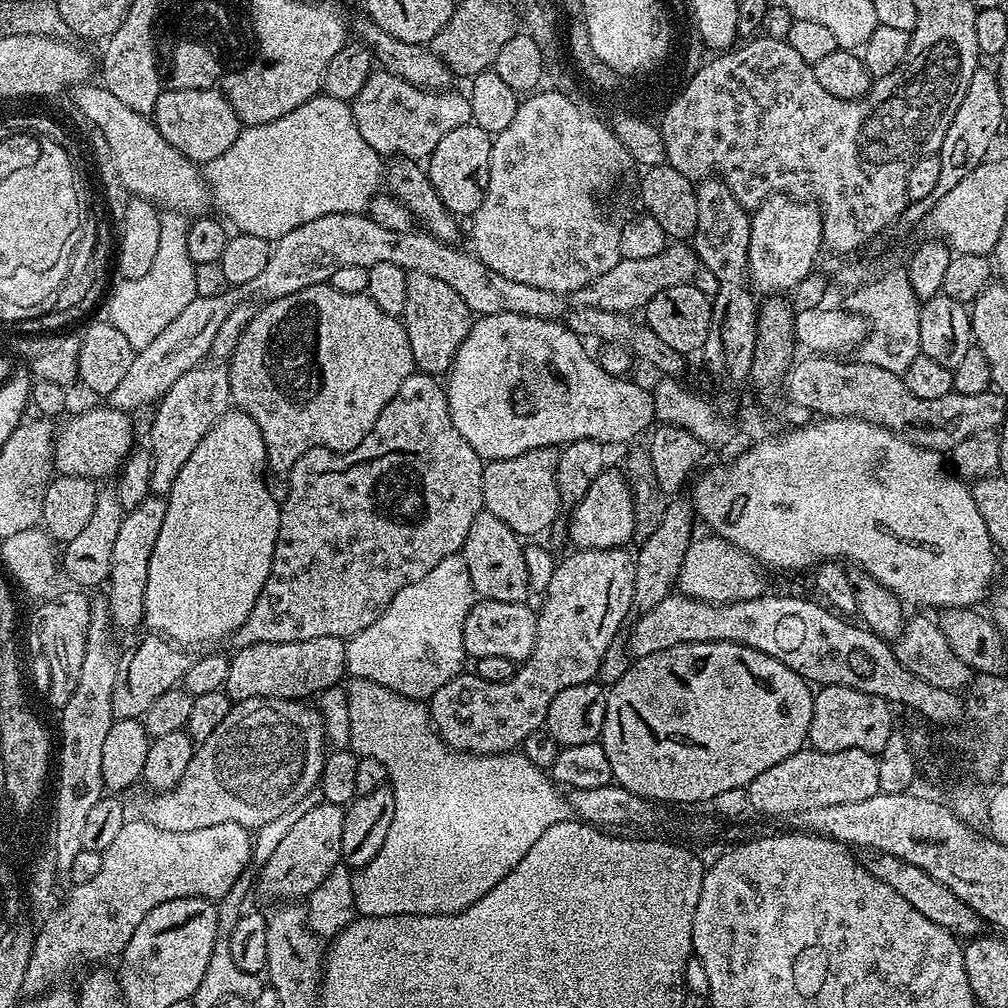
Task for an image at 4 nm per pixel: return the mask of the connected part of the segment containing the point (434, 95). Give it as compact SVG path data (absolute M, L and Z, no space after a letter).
M373 70L366 78L362 90L358 90L352 99L354 122L358 126L358 134L374 151L381 154L427 154L450 134L450 130L458 130L458 126L469 123L472 118L470 102L463 91L425 90L398 78L383 70Z

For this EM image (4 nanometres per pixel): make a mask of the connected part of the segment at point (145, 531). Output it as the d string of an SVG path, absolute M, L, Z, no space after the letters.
M149 495L138 506L127 509L122 518L122 526L118 526L118 534L114 541L114 555L110 558L110 574L106 581L108 588L108 613L112 615L112 623L117 629L132 628L144 624L144 595L146 594L146 573L150 571L150 554L154 554L154 542L158 542L158 534L162 530L162 522L166 522L167 499L162 496Z

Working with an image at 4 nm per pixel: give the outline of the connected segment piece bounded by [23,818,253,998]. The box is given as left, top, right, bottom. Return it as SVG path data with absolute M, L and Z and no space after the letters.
M141 818L141 820L127 819L121 829L120 833L117 833L117 837L114 838L113 842L110 842L110 846L101 853L101 860L98 873L94 878L90 878L89 882L75 884L70 888L70 892L67 894L64 902L52 909L37 925L34 950L31 951L30 963L26 968L25 981L23 983L24 996L28 998L35 998L39 995L45 994L50 989L54 988L58 983L61 983L62 979L65 978L68 970L73 966L74 963L82 960L84 962L92 962L94 960L100 960L96 962L104 962L106 958L119 957L121 952L124 952L126 942L130 940L134 930L138 928L138 925L146 914L150 912L155 906L161 905L163 902L173 901L174 898L188 897L188 896L201 896L204 899L219 902L224 900L226 894L233 889L236 881L243 879L244 872L248 866L251 865L252 859L252 844L253 839L249 829L240 826L234 822L222 822L221 825L213 825L205 829L188 830L188 831L172 831L162 830L152 821Z

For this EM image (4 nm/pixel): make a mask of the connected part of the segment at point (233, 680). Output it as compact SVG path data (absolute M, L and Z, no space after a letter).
M306 638L302 642L258 642L254 646L239 649L230 659L230 675L223 691L234 702L250 698L274 698L275 700L307 701L307 696L319 697L328 687L339 685L345 679L347 643L341 638Z

